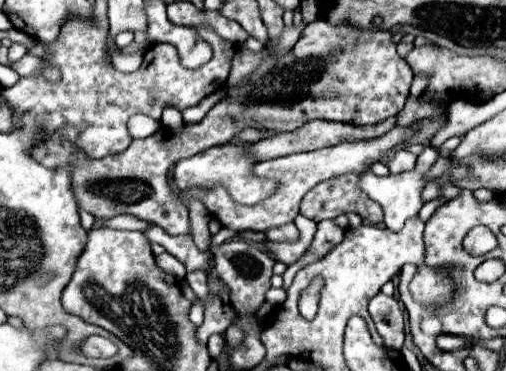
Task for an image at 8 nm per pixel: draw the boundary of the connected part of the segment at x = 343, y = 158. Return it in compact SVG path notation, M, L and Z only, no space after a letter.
M413 125L409 127L393 127L391 131L387 131L381 137L375 139L367 139L367 141L353 141L353 143L339 143L333 147L325 147L325 149L317 149L317 151L309 151L309 153L295 153L295 155L287 155L287 157L279 157L279 159L271 159L271 161L261 161L255 165L255 173L261 177L275 177L277 181L281 181L281 187L275 195L269 197L269 201L261 201L259 205L247 207L247 205L235 205L235 201L231 201L231 197L227 197L223 187L215 187L209 193L203 193L199 189L187 189L181 193L183 201L187 203L187 199L197 197L205 203L205 207L209 209L211 215L217 215L217 219L221 221L223 227L233 229L235 233L243 233L243 231L267 231L273 227L281 227L285 223L291 223L297 215L299 215L299 203L303 199L303 195L313 189L315 185L319 185L321 181L333 179L337 175L345 175L345 173L363 173L367 171L373 163L381 161L381 157L395 149L397 145L409 141L413 137L415 129Z

